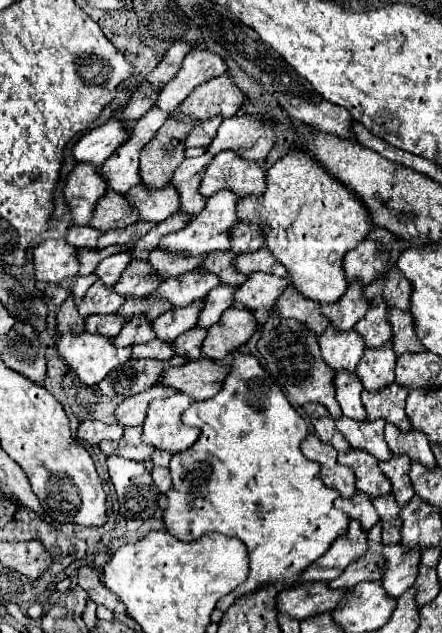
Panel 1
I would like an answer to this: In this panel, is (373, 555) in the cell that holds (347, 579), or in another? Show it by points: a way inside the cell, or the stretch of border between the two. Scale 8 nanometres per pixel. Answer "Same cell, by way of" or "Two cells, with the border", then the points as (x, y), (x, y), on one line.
Same cell, by way of (357, 567)

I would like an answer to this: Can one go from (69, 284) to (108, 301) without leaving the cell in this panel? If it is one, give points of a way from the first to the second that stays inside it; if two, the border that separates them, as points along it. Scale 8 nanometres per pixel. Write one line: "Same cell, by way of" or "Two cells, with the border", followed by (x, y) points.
Two cells, with the border (78, 306), (83, 302), (87, 289), (89, 289), (89, 287), (92, 287), (98, 280)

